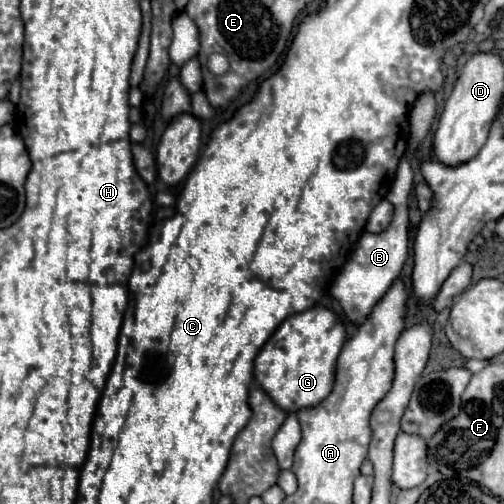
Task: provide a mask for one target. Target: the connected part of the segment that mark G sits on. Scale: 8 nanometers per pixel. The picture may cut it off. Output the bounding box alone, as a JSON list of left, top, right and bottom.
[253,307,345,413]

